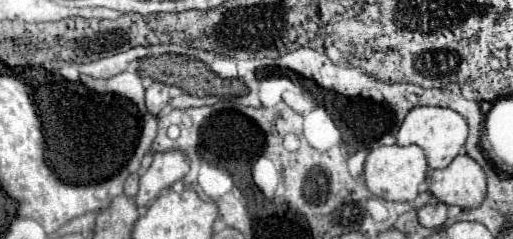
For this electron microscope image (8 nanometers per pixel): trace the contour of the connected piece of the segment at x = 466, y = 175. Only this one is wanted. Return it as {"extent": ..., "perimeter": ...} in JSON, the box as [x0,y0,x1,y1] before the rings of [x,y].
{"extent":[426,154,486,208],"perimeter":[[[468,154],[456,156],[448,168],[428,170],[426,184],[432,196],[448,206],[474,208],[486,196],[486,172]]]}

